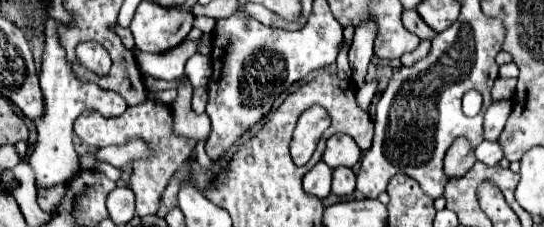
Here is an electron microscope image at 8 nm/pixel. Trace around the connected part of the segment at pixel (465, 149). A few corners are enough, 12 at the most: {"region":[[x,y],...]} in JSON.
{"region":[[457,139],[445,155],[445,175],[463,177],[475,165],[467,139]]}

